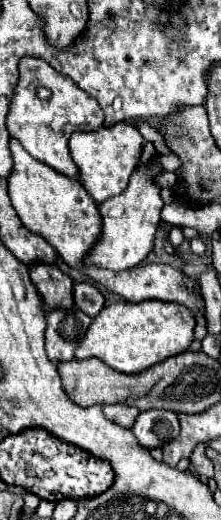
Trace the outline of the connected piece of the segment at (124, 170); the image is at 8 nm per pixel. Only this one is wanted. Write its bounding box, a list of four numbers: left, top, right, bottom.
[70,122,144,204]

